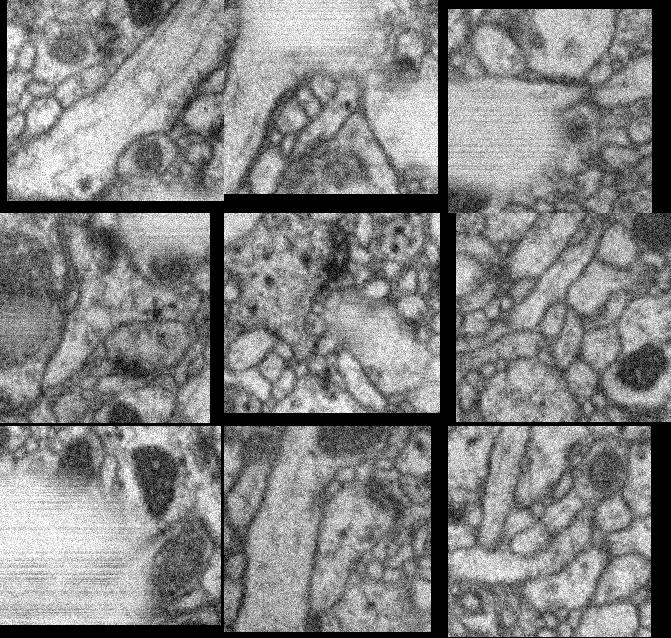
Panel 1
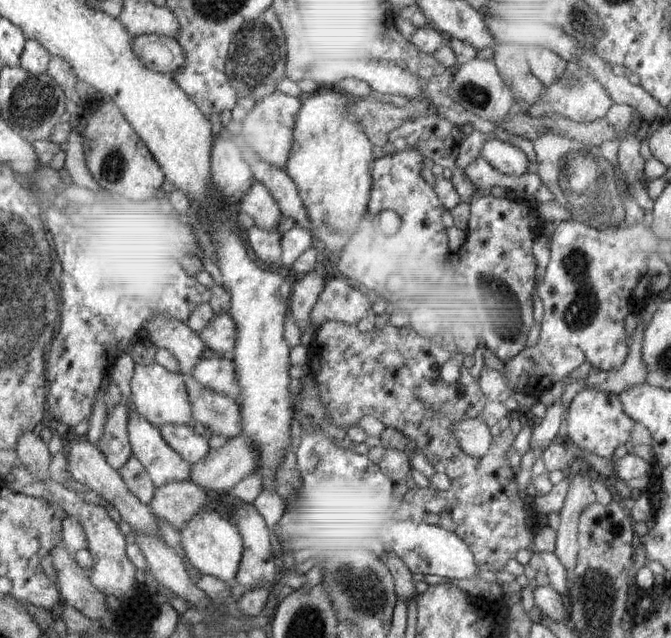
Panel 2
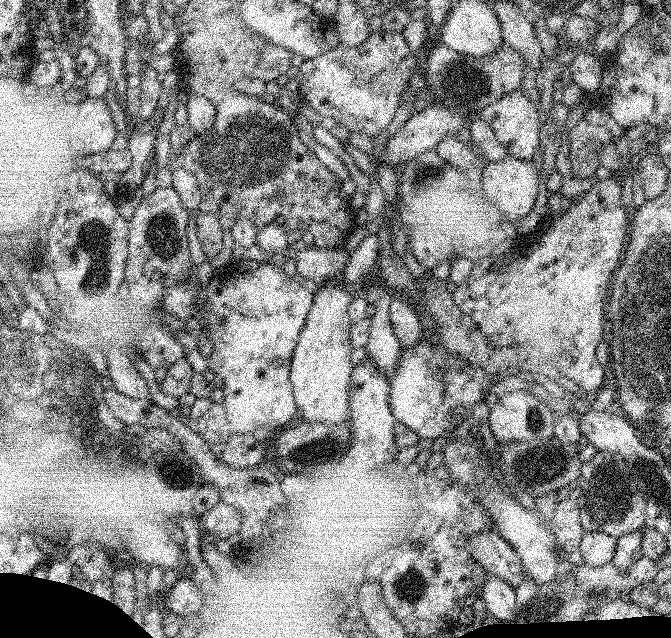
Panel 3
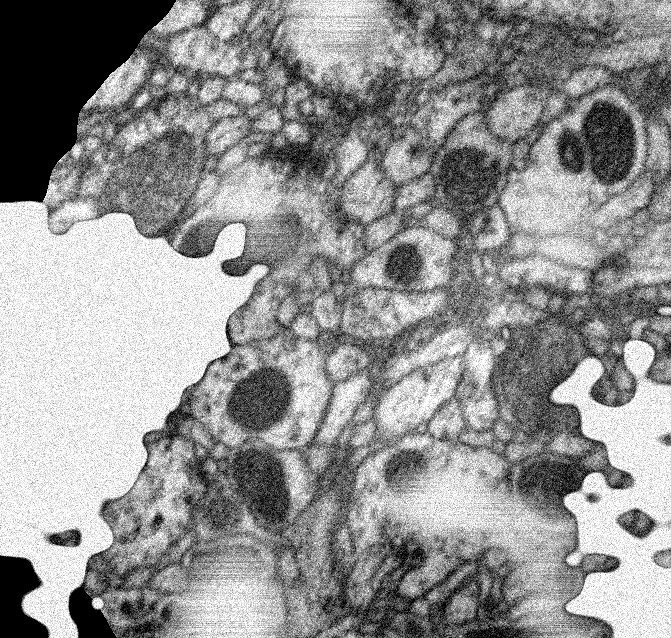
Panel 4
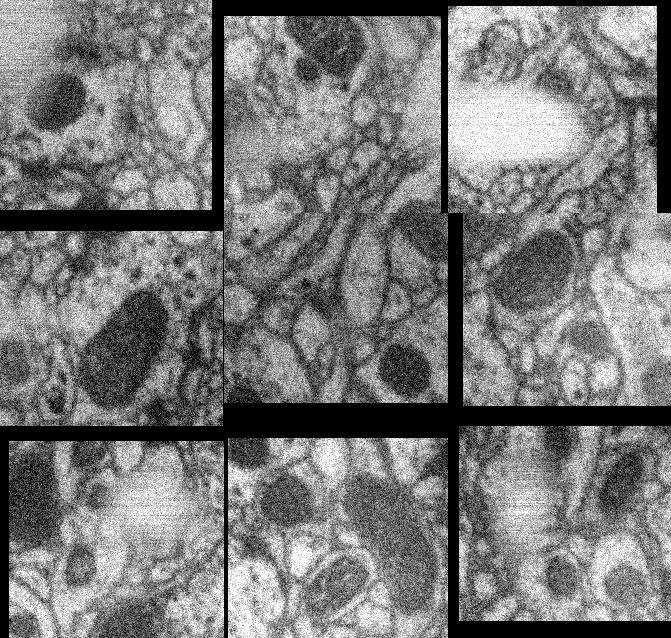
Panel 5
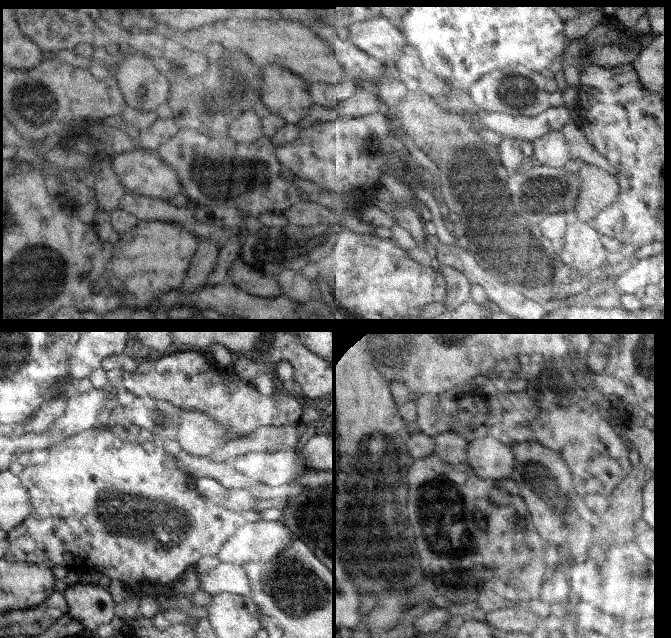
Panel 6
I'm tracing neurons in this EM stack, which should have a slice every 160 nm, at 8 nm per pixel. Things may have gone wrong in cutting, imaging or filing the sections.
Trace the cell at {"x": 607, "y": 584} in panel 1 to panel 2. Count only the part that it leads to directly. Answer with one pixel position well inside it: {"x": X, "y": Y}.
{"x": 191, "y": 446}

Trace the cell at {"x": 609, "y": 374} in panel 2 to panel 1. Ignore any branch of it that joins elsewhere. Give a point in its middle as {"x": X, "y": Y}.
{"x": 430, "y": 400}

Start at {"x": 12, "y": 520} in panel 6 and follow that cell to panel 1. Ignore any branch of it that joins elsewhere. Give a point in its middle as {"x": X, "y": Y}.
{"x": 603, "y": 628}

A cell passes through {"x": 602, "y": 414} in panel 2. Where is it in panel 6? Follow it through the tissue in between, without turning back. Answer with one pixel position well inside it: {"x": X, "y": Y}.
{"x": 142, "y": 171}

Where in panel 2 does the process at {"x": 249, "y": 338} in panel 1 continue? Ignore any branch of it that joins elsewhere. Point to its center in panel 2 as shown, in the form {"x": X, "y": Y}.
{"x": 473, "y": 435}

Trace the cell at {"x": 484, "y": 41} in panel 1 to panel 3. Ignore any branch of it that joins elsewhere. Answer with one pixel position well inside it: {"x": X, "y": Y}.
{"x": 372, "y": 425}

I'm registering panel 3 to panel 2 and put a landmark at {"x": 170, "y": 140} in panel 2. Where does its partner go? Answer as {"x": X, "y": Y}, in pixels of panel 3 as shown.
{"x": 480, "y": 451}

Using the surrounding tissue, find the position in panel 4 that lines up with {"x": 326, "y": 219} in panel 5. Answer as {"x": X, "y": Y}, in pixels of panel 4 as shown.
{"x": 455, "y": 315}

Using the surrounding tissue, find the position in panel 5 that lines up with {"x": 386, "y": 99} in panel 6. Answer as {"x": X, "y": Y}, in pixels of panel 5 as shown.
{"x": 365, "y": 355}

